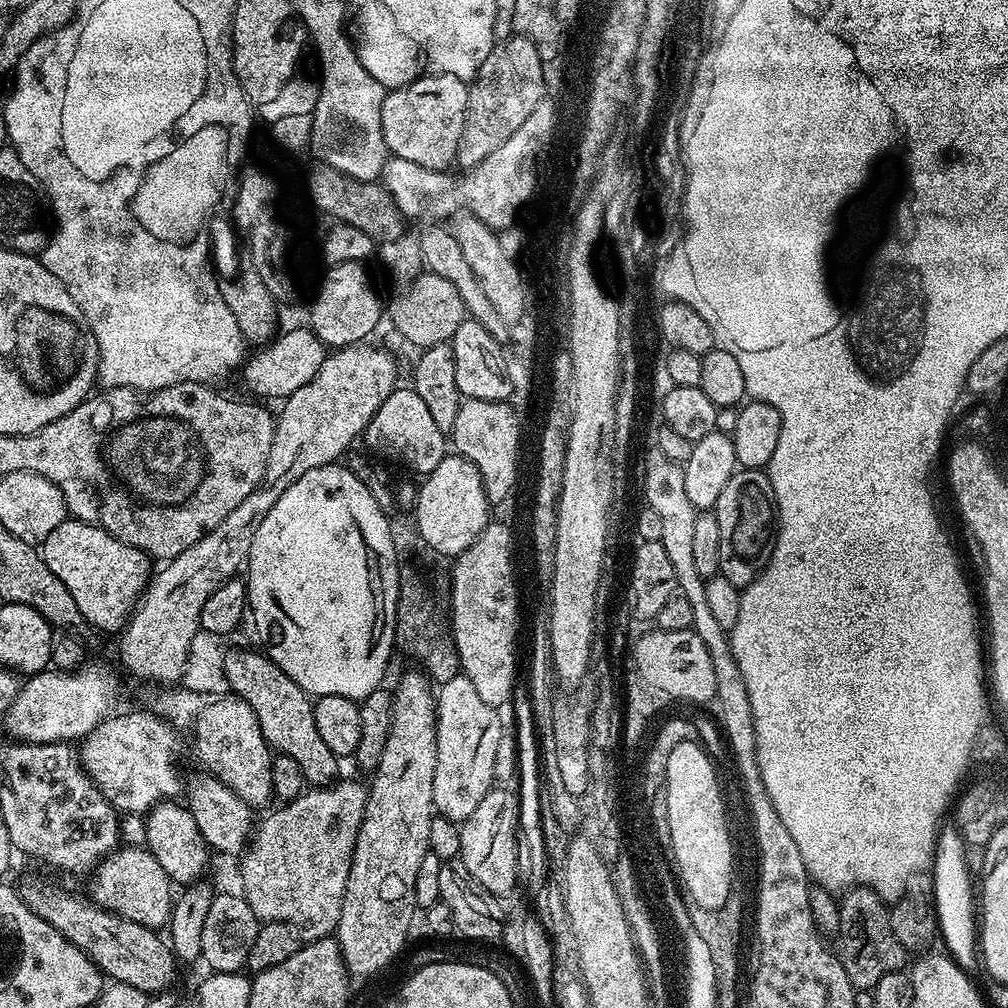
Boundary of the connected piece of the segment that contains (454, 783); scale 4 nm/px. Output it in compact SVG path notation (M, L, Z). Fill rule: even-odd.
M453 674L450 682L439 685L434 696L436 702L436 765L434 766L433 809L447 820L462 822L474 814L478 802L494 788L494 758L498 754L498 742L506 731L506 724L500 721L495 707L482 702L474 682L463 674Z

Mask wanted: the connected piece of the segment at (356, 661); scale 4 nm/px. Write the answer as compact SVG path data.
M343 463L318 466L318 470L306 470L294 486L270 506L266 518L254 530L254 542L250 542L250 550L246 561L246 587L248 590L248 608L250 609L250 624L256 627L260 635L263 651L288 677L308 693L309 697L345 696L354 701L361 701L371 694L375 688L381 687L384 671L388 668L388 659L394 656L394 610L398 602L400 589L400 564L396 560L396 544L392 541L392 528L388 525L390 516L378 508L374 495L362 484L352 472L351 467Z

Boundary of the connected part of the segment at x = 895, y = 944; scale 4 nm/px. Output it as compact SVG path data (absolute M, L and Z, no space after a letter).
M853 886L847 889L843 896L839 901L840 948L838 947L838 955L852 987L857 990L863 990L863 988L871 990L878 982L882 982L882 978L886 978L886 974L901 971L909 963L910 952L894 936L889 920L889 909L873 888Z

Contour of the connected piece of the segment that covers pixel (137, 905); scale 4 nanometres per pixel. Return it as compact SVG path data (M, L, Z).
M124 846L109 852L100 861L92 878L91 899L107 912L116 912L130 922L138 922L153 930L163 929L172 917L173 882L147 847Z

